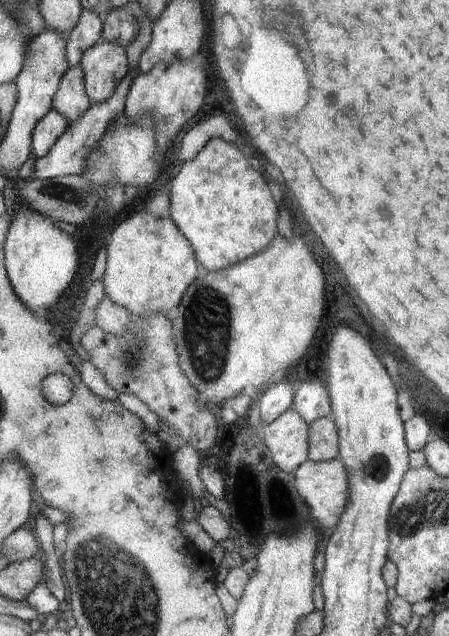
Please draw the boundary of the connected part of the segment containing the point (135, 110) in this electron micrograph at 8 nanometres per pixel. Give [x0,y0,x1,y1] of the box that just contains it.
[125,59,205,154]

